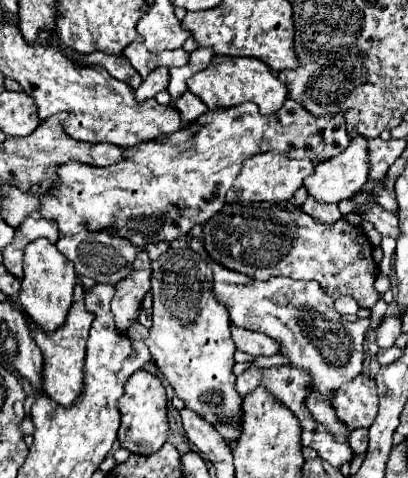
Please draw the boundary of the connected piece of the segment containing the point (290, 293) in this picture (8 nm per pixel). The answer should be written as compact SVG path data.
M186 235L186 243L192 251L196 251L198 255L202 255L204 261L208 261L212 273L214 273L214 293L216 299L220 303L226 305L228 313L230 313L230 321L242 329L250 329L250 331L258 331L264 333L272 339L278 341L280 351L278 355L286 357L290 363L290 367L298 367L302 371L306 371L312 379L312 387L308 389L308 397L306 397L306 409L312 413L314 421L324 425L332 437L340 443L348 443L350 439L350 427L336 415L336 409L332 405L332 399L336 395L336 389L340 389L344 383L350 383L356 375L362 373L362 363L364 363L364 333L370 325L368 319L362 319L360 323L350 323L344 321L342 315L334 309L334 299L330 299L324 289L320 287L318 281L296 281L296 279L288 279L288 277L270 277L268 281L258 281L254 277L248 277L244 273L236 273L220 263L216 263L204 247L204 239L198 237L190 237Z

